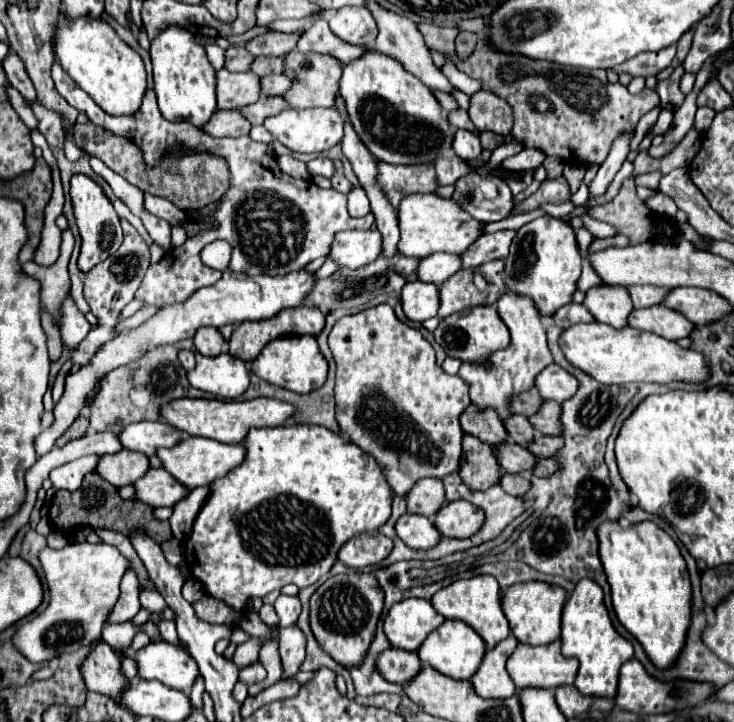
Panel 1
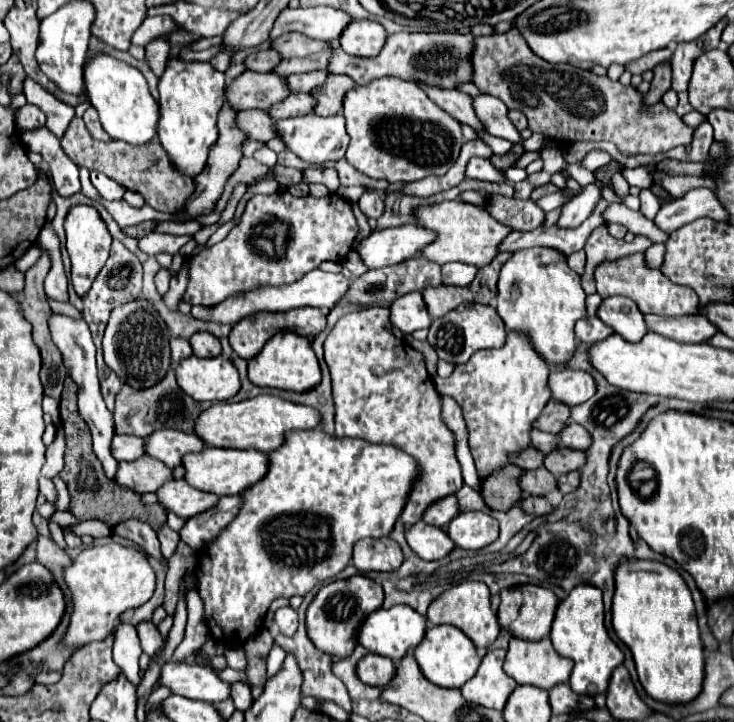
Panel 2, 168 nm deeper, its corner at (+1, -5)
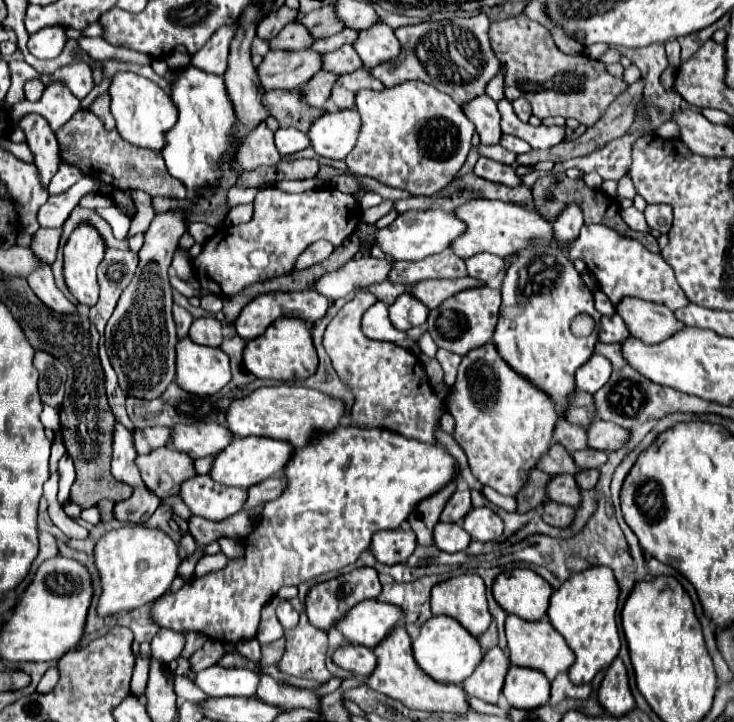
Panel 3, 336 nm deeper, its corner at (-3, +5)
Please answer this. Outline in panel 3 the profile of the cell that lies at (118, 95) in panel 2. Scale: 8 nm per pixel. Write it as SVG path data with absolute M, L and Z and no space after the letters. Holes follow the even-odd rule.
M122 72L112 78L110 96L112 96L110 110L116 118L116 128L124 140L132 142L134 146L150 150L162 150L166 146L166 132L176 124L178 110L162 88L158 88L148 78L142 78L132 72Z

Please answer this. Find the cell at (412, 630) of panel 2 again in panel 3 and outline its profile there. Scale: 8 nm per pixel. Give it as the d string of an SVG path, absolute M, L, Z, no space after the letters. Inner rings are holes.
M364 600L340 618L334 628L340 630L348 642L374 648L400 620L400 608L378 600Z

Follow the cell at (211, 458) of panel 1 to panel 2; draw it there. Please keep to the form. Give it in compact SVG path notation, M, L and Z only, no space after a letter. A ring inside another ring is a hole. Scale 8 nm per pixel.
M204 446L200 454L184 456L182 466L186 468L184 480L190 486L202 492L212 492L216 496L226 496L226 494L238 494L248 486L252 486L254 482L258 482L268 470L268 460L266 454L258 450L224 450L224 448Z

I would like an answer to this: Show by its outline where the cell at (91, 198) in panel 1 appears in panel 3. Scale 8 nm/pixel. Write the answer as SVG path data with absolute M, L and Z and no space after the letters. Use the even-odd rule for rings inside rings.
M88 224L78 226L64 246L64 282L78 304L94 306L98 302L96 268L104 250L104 240Z

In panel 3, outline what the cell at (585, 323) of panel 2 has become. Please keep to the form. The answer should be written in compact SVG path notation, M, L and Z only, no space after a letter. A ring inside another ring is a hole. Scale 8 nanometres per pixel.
M614 314L614 316L604 316L600 320L600 342L604 344L622 344L630 336L624 320Z

